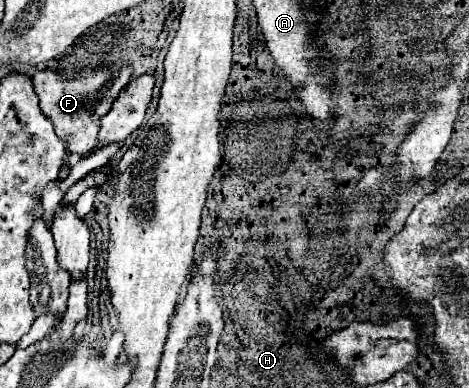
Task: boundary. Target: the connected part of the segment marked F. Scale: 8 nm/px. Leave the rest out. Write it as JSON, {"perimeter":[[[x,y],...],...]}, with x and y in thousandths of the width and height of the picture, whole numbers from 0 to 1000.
{"perimeter":[[[213,178],[213,183],[175,183],[158,204],[132,204],[115,183],[90,183],[90,188],[77,188],[68,198],[72,235],[85,250],[85,281],[90,281],[90,291],[111,307],[119,348],[132,363],[145,369],[145,384],[154,394],[179,399],[179,394],[188,394],[205,374],[213,312],[196,312],[192,307],[192,296],[200,286],[200,276],[192,271],[192,260],[205,250],[205,240],[213,235],[213,224],[235,204],[235,193],[239,193],[235,178]]]}

